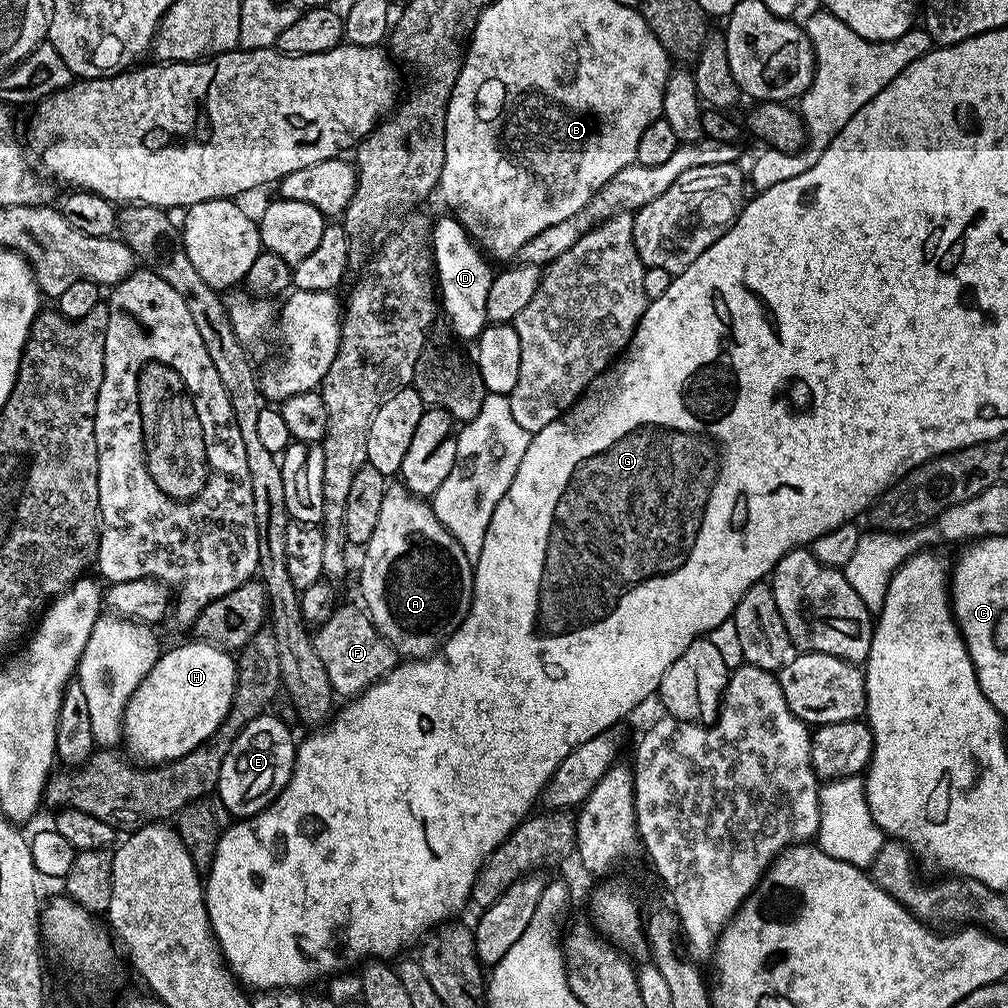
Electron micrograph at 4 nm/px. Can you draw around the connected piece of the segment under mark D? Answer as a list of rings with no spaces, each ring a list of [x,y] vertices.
[[[445,216],[437,220],[430,230],[430,256],[434,276],[438,278],[436,288],[442,298],[442,306],[451,330],[460,338],[475,340],[481,330],[487,327],[485,314],[486,294],[495,276],[493,265],[475,244],[475,241],[464,227],[453,216]]]

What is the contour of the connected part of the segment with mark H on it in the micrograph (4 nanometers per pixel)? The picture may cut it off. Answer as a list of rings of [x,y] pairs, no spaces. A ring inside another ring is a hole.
[[[195,643],[180,644],[169,652],[161,651],[156,657],[154,666],[146,674],[146,678],[142,678],[138,690],[134,690],[126,706],[122,744],[123,747],[128,747],[127,755],[141,765],[168,764],[171,760],[190,754],[190,750],[206,742],[206,738],[210,738],[210,734],[218,730],[218,726],[230,710],[230,702],[236,689],[236,661],[233,653],[218,648],[215,644]]]

